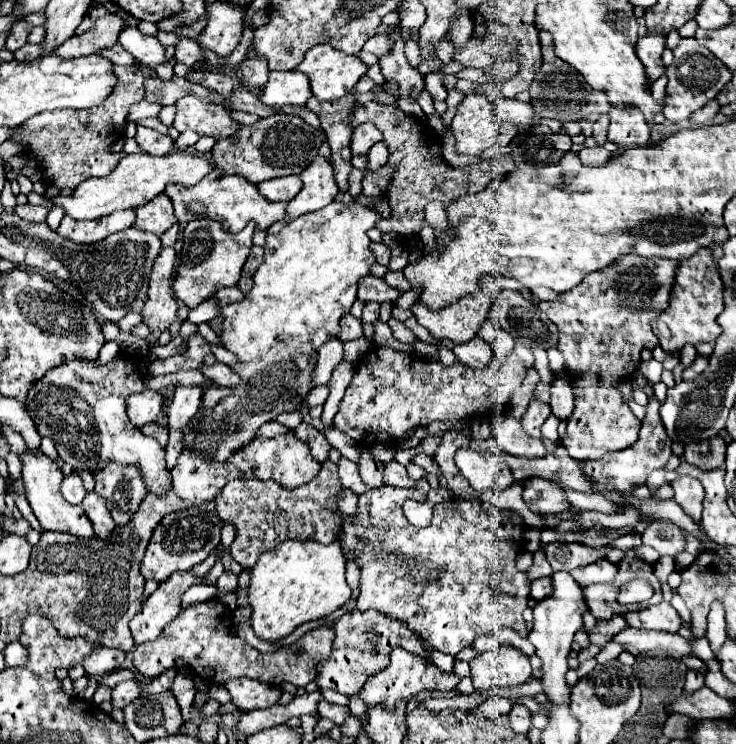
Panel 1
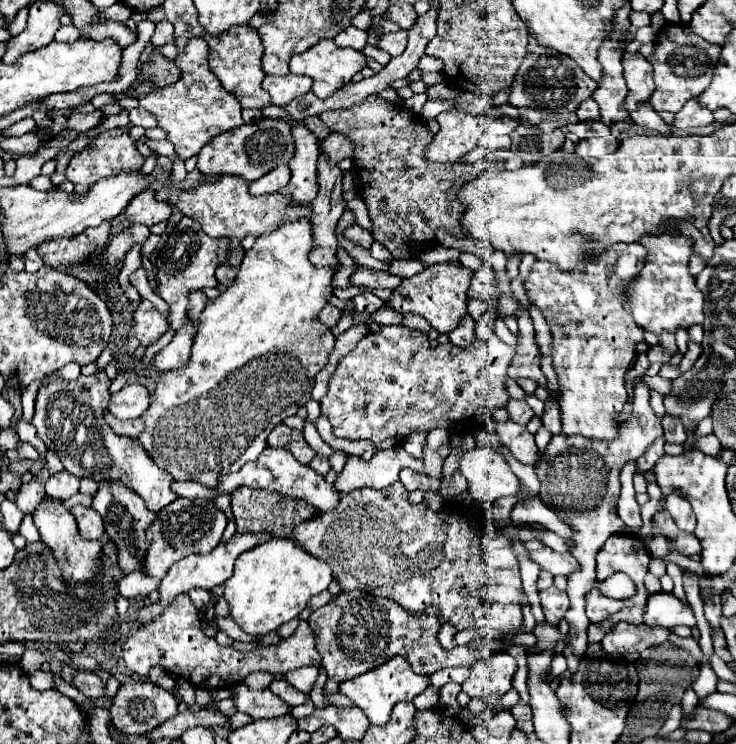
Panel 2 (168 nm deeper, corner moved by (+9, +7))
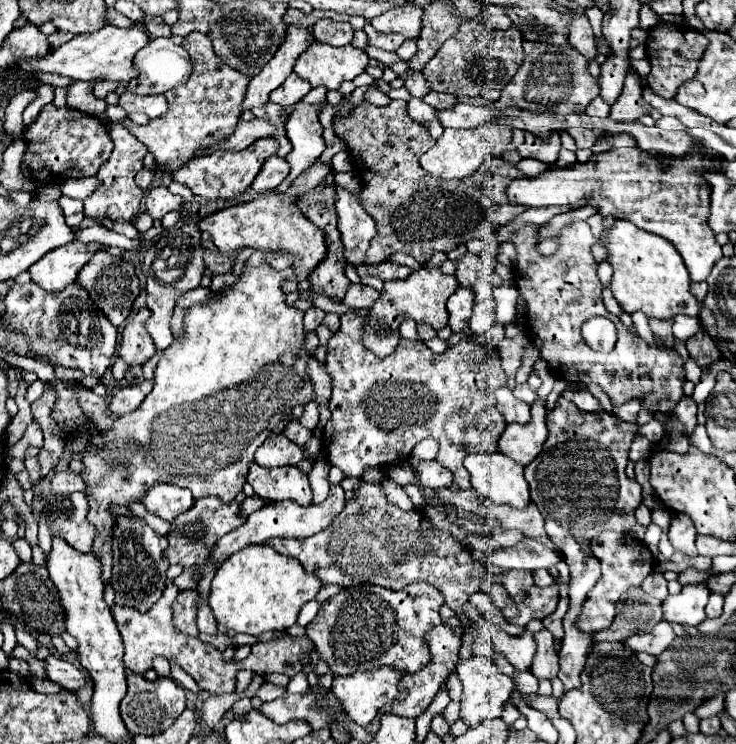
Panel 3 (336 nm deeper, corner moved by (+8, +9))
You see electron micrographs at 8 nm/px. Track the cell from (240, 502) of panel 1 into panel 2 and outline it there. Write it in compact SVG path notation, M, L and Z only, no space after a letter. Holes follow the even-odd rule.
M241 486L237 488L235 492L231 492L233 500L231 500L231 508L233 508L233 514L237 518L237 532L271 532L273 536L289 536L291 530L301 524L301 522L307 522L313 518L313 508L307 504L307 502L301 502L301 500L295 500L295 498L289 498L289 496L283 496L283 494L277 494L277 492L267 492L267 490L253 490L253 488L247 488L247 486Z

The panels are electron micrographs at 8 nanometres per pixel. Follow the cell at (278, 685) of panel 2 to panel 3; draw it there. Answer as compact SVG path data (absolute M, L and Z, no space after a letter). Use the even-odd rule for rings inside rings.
M264 682L264 684L258 688L256 698L258 698L260 702L270 702L270 700L276 700L276 698L280 698L280 696L284 696L284 694L286 694L286 688L276 686L276 684L270 684L270 682Z

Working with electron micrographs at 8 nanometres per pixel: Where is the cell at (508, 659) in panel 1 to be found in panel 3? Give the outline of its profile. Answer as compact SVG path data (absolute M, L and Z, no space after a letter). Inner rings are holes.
M472 656L472 658L464 660L464 662L460 662L456 666L456 674L460 676L460 682L462 682L462 688L464 688L462 690L462 698L460 698L460 704L462 704L460 718L468 726L476 726L482 720L500 718L502 716L504 704L506 704L506 700L510 698L510 694L514 690L512 678L508 678L506 674L502 674L492 660L480 658L480 656Z

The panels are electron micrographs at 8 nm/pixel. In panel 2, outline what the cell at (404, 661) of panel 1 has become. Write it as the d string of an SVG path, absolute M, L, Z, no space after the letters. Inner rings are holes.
M397 656L397 658L391 658L389 662L385 662L383 666L375 668L375 670L369 670L353 680L345 680L339 684L339 690L341 694L345 694L355 706L359 706L365 716L369 718L369 722L373 726L383 726L389 716L391 716L391 710L397 702L403 702L403 700L413 700L415 696L419 696L425 688L429 686L429 678L427 676L419 676L419 674L413 674L413 670L409 670L407 662Z

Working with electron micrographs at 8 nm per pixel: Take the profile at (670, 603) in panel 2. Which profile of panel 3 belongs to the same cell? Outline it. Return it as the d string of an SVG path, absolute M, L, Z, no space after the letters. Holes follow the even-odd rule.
M690 584L680 590L676 596L668 596L662 602L662 614L666 622L678 622L686 626L700 626L706 620L706 602L708 590L704 584Z

